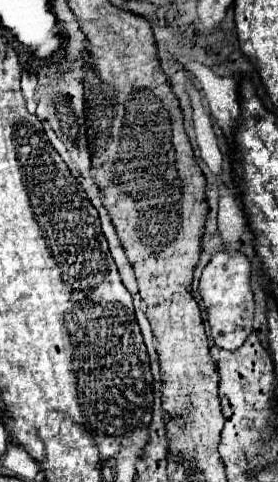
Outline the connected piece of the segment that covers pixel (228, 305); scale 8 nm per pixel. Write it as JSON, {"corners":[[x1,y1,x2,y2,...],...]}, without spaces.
{"corners":[[216,253,202,271,198,291,206,307,214,343,228,351,238,349,254,329,254,297,250,291,250,261,246,259,246,255]]}

